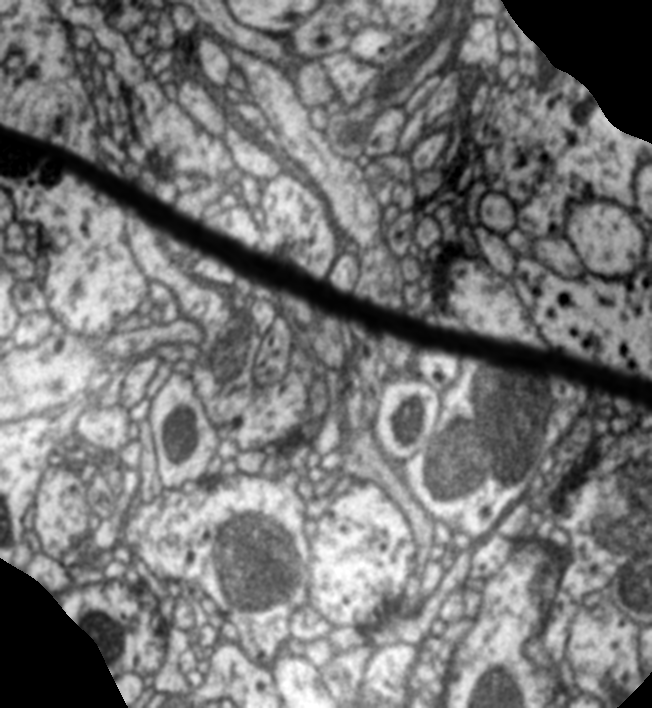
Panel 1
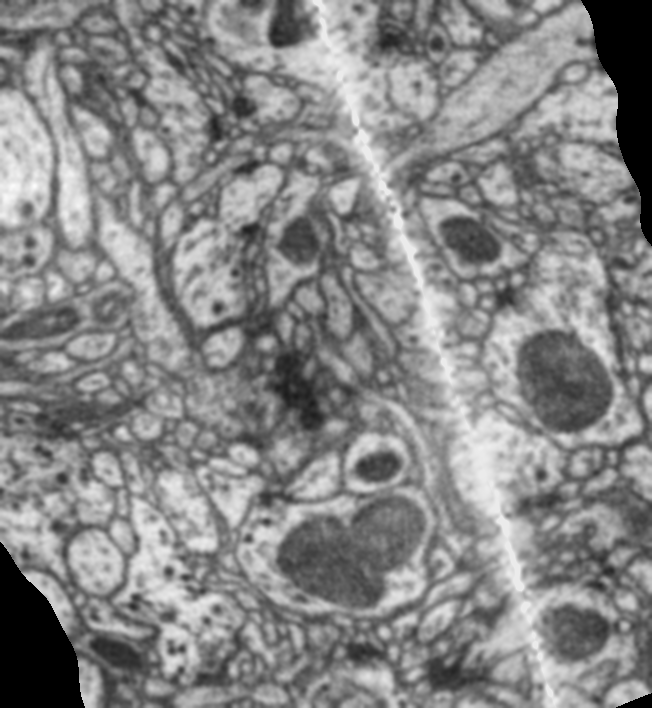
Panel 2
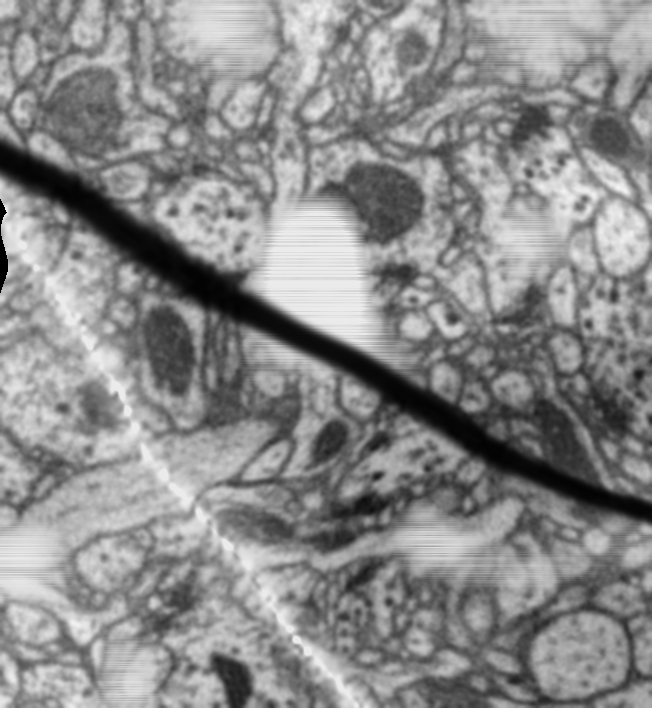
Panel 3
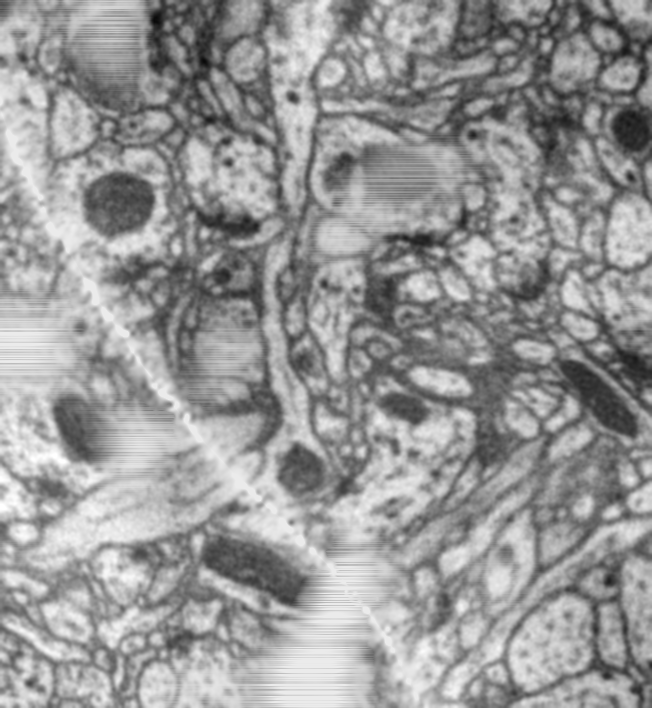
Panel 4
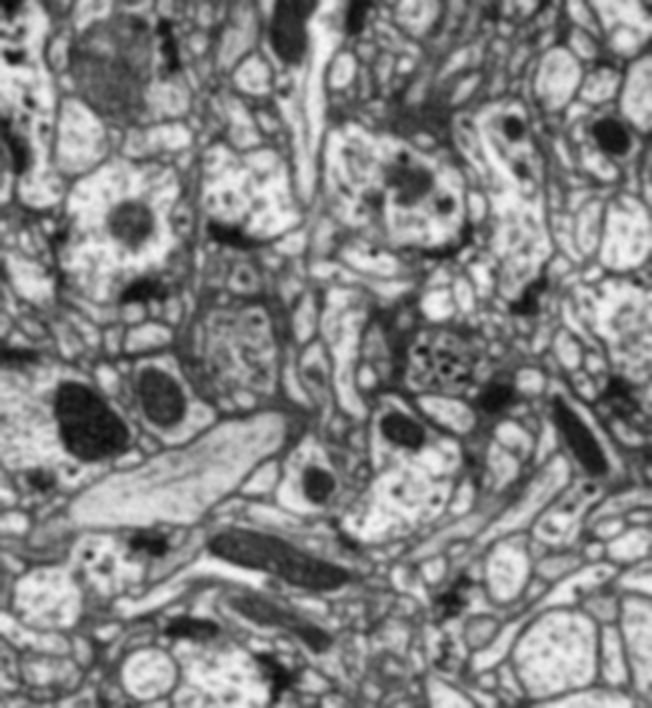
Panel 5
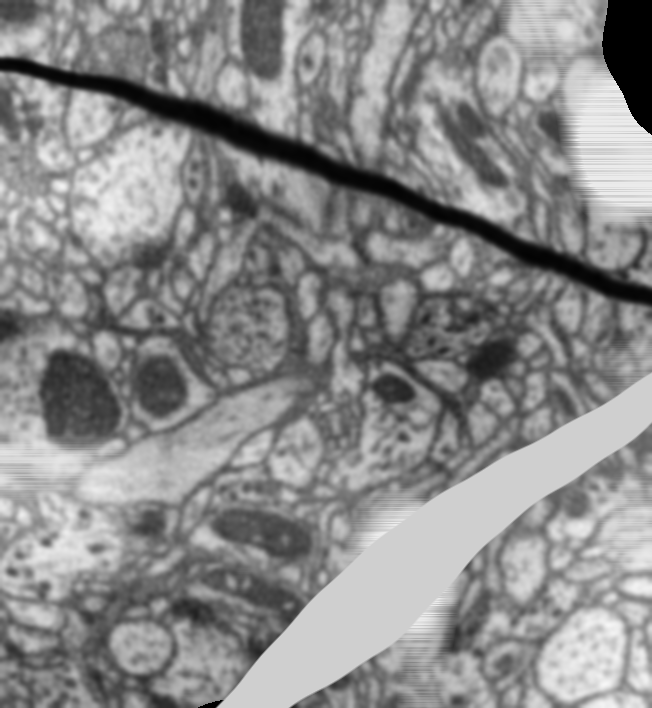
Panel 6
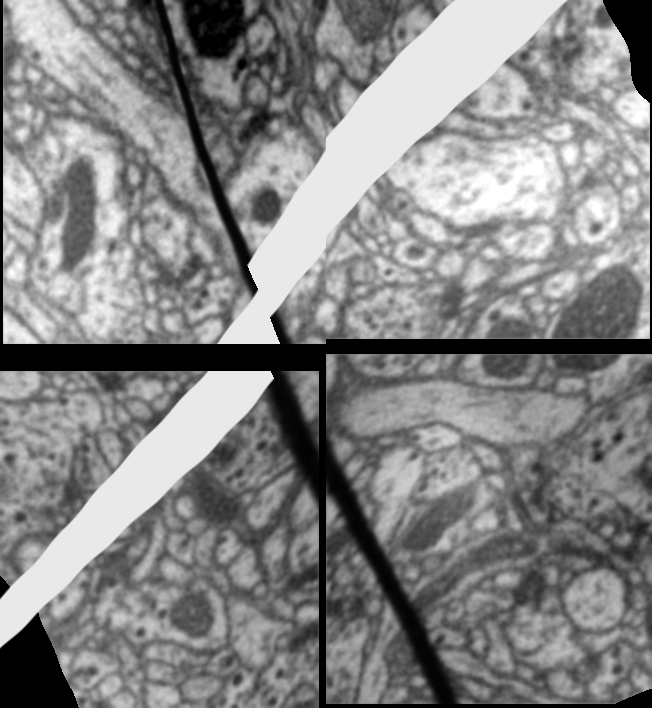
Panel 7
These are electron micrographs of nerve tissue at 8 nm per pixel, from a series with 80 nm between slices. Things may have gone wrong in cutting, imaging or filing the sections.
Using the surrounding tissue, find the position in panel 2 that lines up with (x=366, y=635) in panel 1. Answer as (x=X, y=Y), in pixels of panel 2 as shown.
(x=568, y=498)

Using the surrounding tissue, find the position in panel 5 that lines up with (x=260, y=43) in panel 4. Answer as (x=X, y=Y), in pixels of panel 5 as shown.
(x=265, y=56)

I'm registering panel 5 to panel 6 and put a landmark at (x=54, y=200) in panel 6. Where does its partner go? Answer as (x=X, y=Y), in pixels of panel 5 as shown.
(x=43, y=239)

